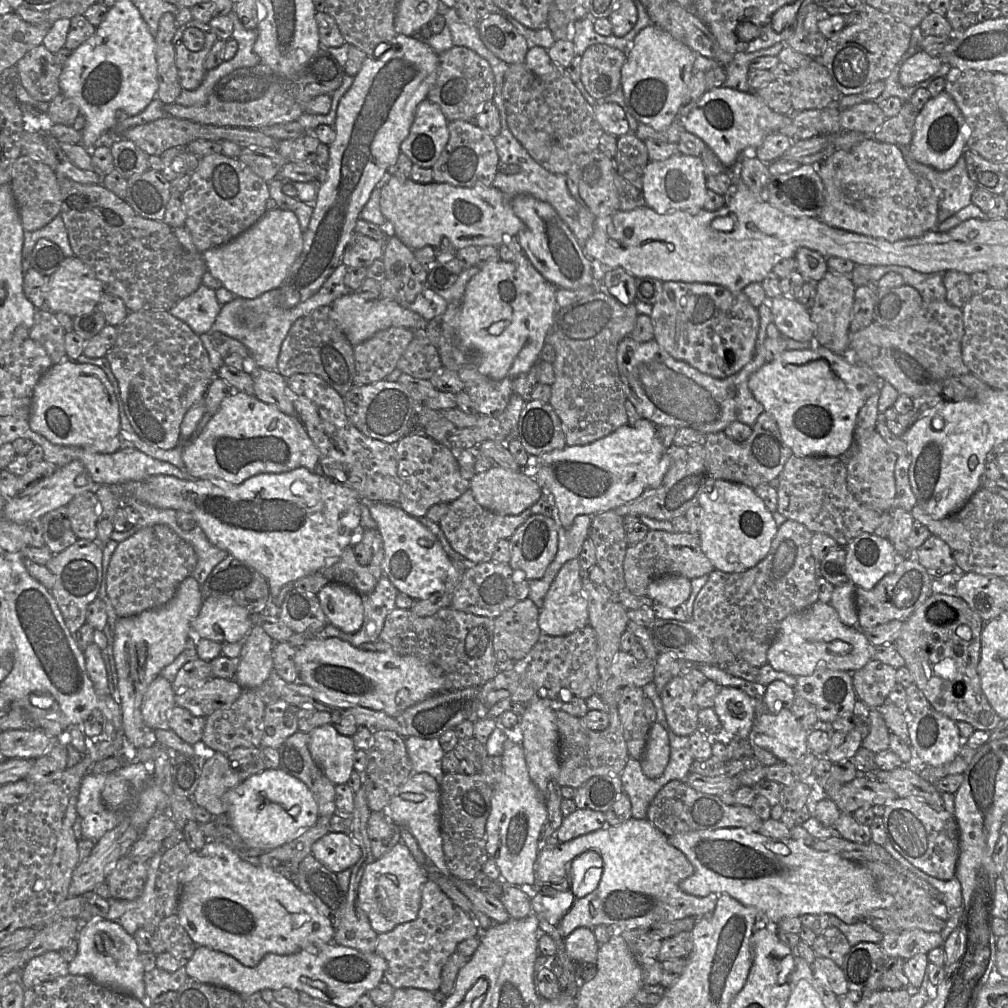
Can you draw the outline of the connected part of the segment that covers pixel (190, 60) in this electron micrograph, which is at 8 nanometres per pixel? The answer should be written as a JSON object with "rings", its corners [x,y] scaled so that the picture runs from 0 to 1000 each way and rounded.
{"rings":[[[193,19],[176,27],[172,45],[181,88],[193,89],[199,84],[205,72],[203,59],[216,39],[207,24]]]}

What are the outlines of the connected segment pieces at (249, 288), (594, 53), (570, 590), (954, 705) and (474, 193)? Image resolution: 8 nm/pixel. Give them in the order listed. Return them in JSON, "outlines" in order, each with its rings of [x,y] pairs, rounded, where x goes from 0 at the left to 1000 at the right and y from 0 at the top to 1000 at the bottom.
{"outlines":[[[[288,208],[265,209],[232,237],[199,251],[206,269],[235,295],[252,297],[276,287],[301,249],[297,217]]],[[[588,44],[575,58],[576,80],[588,97],[596,99],[616,85],[619,52],[601,44]]],[[[573,554],[563,557],[547,579],[535,604],[534,621],[539,629],[561,631],[583,621],[583,597],[578,588],[578,568]]],[[[926,588],[897,617],[888,639],[906,671],[907,679],[920,692],[923,700],[946,715],[962,718],[967,724],[985,725],[994,715],[976,689],[969,661],[973,647],[973,627],[977,617],[947,588]]],[[[388,174],[378,188],[377,206],[383,218],[389,222],[392,233],[409,248],[435,244],[440,236],[445,237],[453,248],[463,244],[495,246],[500,238],[508,238],[520,226],[519,220],[508,208],[506,197],[489,185],[461,187],[444,182],[414,182],[408,177]]]]}

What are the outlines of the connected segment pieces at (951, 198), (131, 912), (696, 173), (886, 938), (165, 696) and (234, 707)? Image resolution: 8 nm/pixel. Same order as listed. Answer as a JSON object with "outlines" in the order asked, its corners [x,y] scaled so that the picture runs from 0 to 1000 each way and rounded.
{"outlines":[[[[891,145],[895,150],[901,166],[909,174],[920,178],[927,188],[934,189],[931,218],[935,220],[958,205],[963,200],[964,191],[970,187],[962,178],[956,156],[939,170],[931,170],[911,162],[902,153],[901,145]]],[[[179,822],[164,831],[160,843],[146,856],[146,870],[141,887],[134,893],[108,892],[108,904],[105,912],[114,915],[131,930],[138,922],[147,922],[156,918],[154,875],[162,846],[183,832]]],[[[673,152],[657,160],[645,160],[638,171],[637,191],[642,205],[654,212],[682,209],[691,212],[698,207],[701,191],[699,167],[695,156]]],[[[902,922],[877,927],[872,938],[881,949],[900,952],[909,946],[920,946],[929,939],[936,939],[937,935],[931,925]]],[[[157,670],[149,678],[140,699],[140,709],[146,723],[167,722],[167,707],[175,700],[173,691],[171,680],[163,672]]],[[[241,683],[237,691],[203,711],[199,737],[212,746],[226,748],[236,741],[259,742],[263,697],[252,684]]]]}

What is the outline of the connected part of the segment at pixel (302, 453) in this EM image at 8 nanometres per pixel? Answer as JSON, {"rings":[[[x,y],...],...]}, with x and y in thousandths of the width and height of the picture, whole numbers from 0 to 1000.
{"rings":[[[242,389],[222,395],[203,424],[180,440],[188,471],[216,473],[228,480],[238,480],[256,470],[281,469],[298,463],[311,468],[316,459],[315,447],[296,414],[284,412],[274,403]]]}

